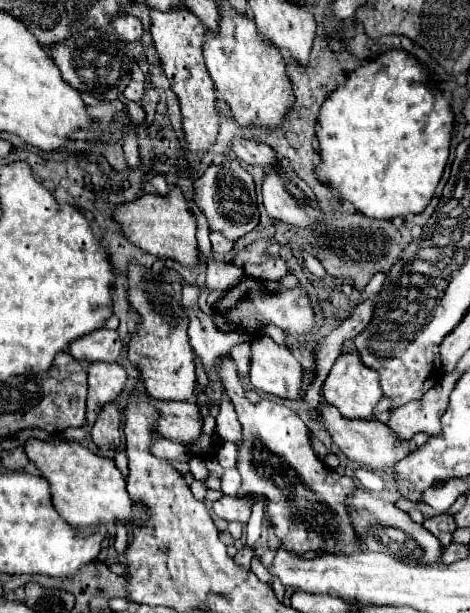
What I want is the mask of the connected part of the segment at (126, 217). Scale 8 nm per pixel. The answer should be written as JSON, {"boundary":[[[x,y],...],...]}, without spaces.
{"boundary":[[[170,184],[170,190],[166,196],[144,194],[134,202],[126,202],[118,206],[112,216],[124,226],[126,238],[134,246],[142,248],[144,252],[154,254],[158,258],[172,258],[188,268],[200,266],[200,248],[196,240],[196,230],[198,230],[196,218],[184,206],[184,194],[176,184]]]}

